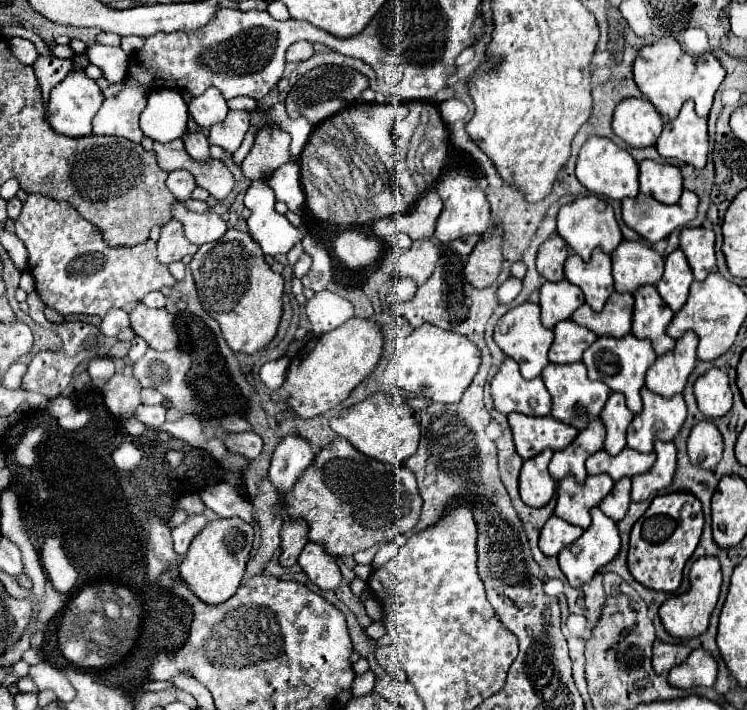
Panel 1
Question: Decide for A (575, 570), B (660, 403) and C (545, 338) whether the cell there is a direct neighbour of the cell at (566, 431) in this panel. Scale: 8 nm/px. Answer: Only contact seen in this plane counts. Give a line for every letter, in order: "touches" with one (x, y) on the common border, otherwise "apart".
A: apart
B: apart
C: apart

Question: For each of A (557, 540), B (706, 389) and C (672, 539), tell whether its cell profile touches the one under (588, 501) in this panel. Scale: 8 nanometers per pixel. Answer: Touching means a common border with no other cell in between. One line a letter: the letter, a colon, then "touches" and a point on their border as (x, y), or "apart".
A: touches (568, 521)
B: apart
C: apart

